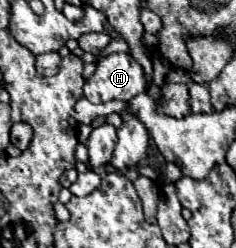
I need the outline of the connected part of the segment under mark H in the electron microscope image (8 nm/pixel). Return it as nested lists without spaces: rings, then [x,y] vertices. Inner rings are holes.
[[[112,53],[96,63],[96,71],[90,79],[84,83],[84,97],[92,103],[106,103],[112,99],[128,101],[134,95],[146,91],[148,81],[144,77],[144,69],[138,65],[138,61],[130,53]]]

